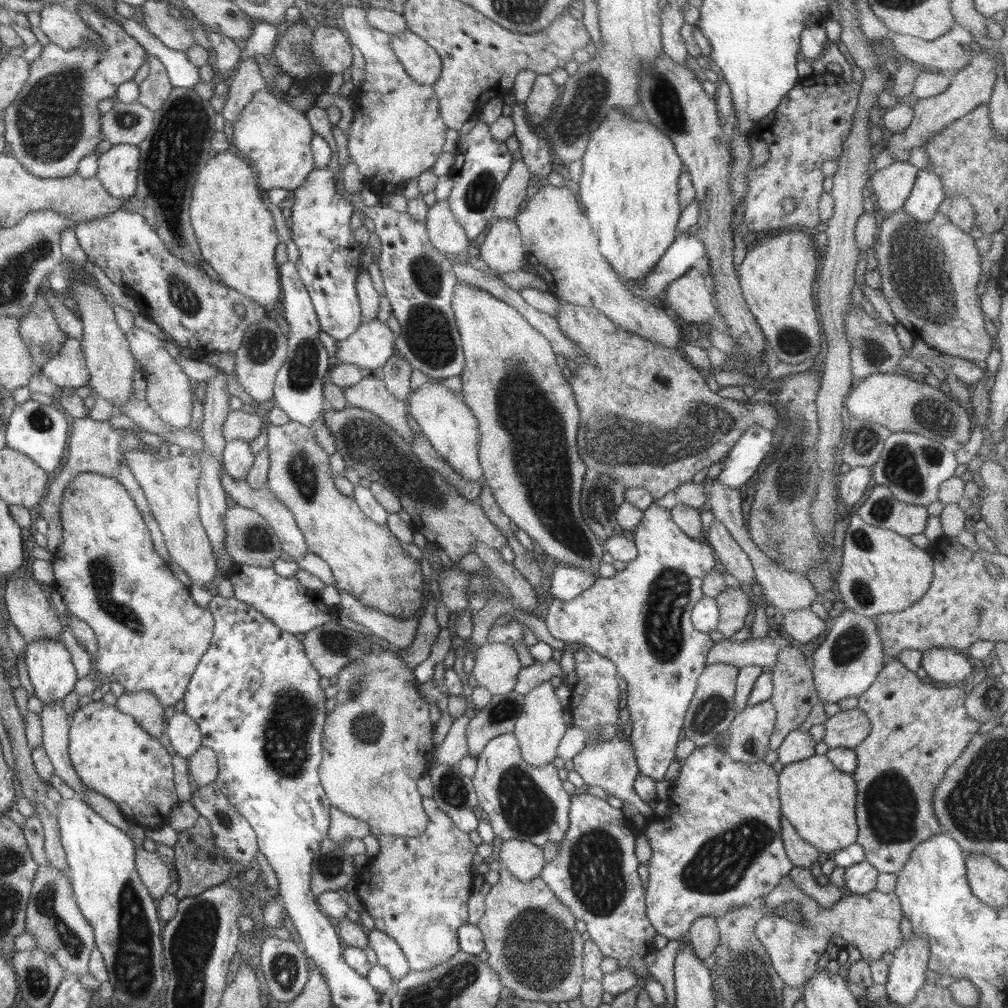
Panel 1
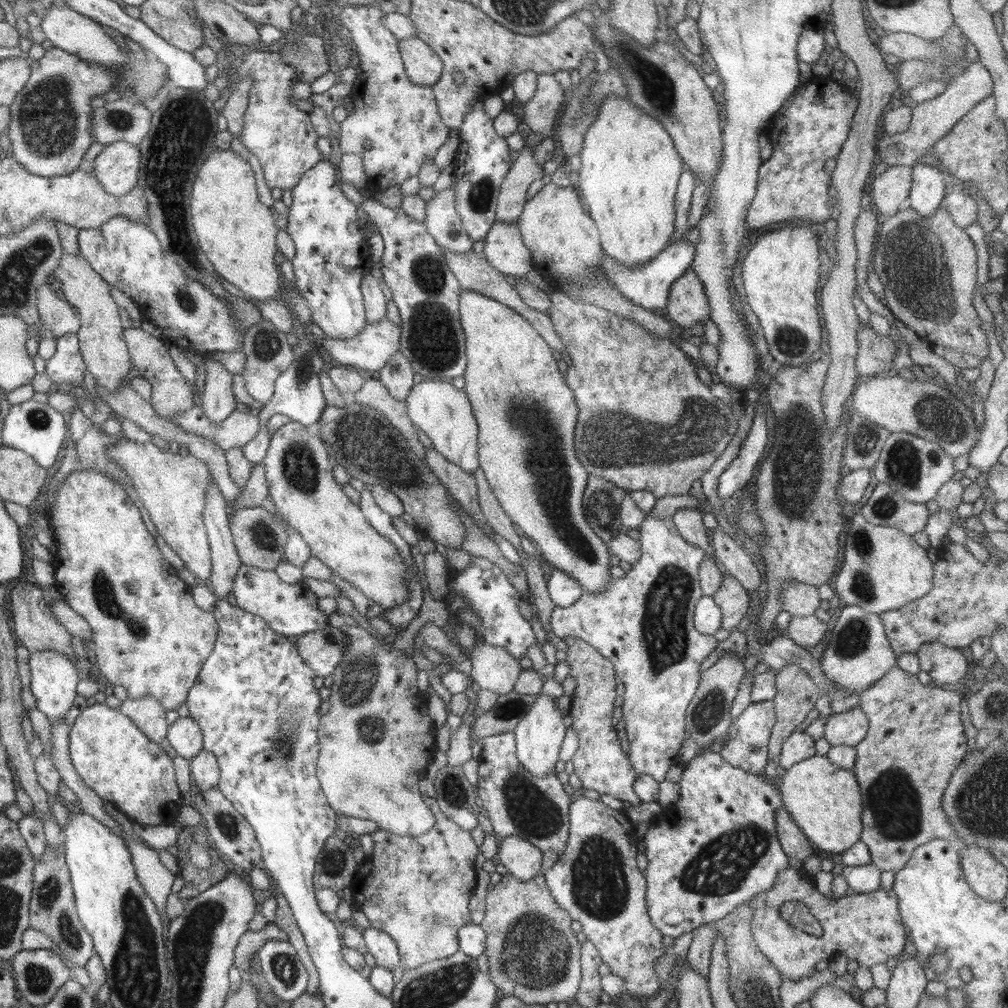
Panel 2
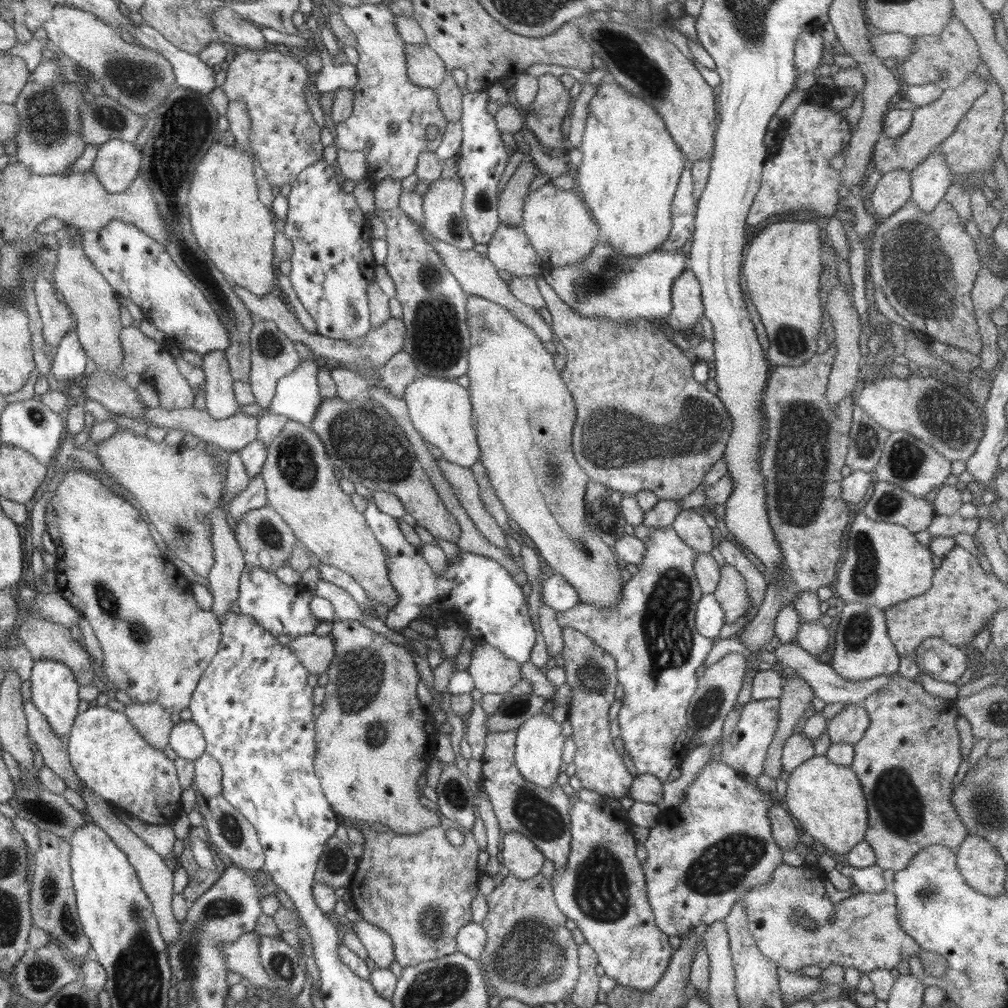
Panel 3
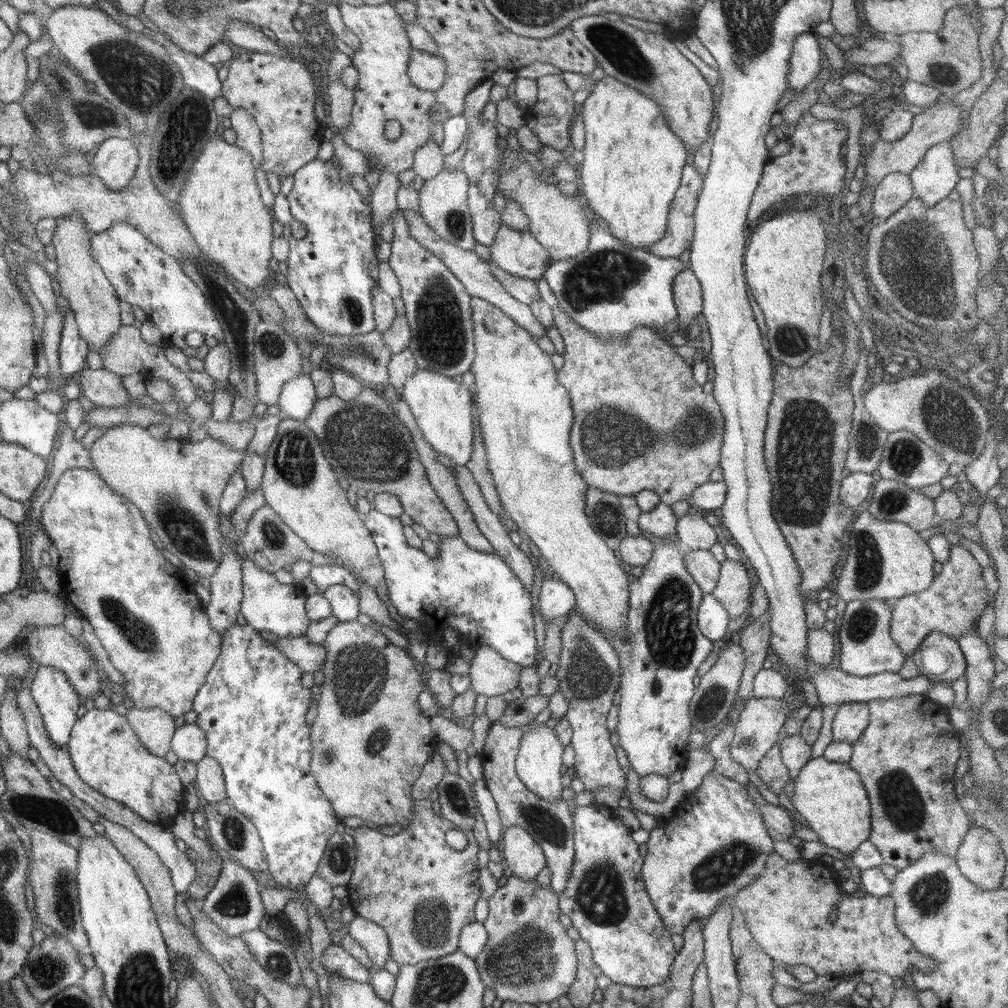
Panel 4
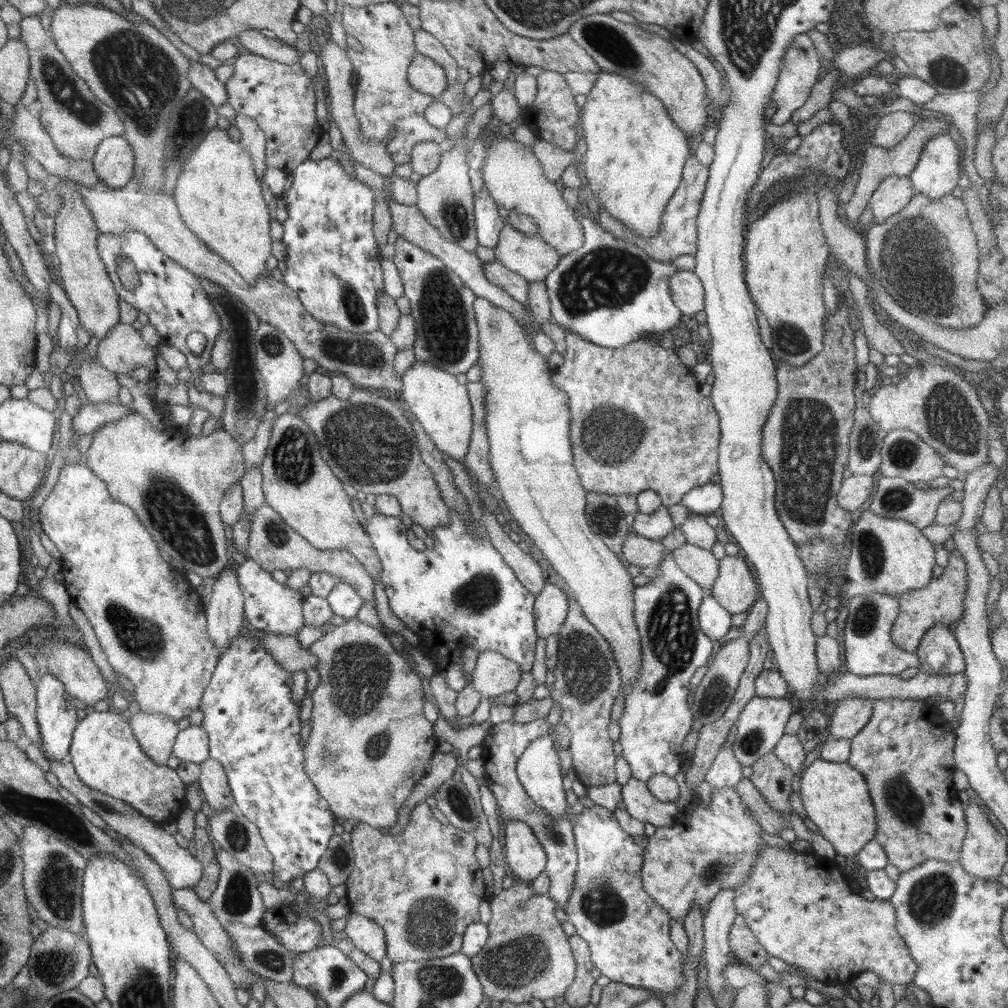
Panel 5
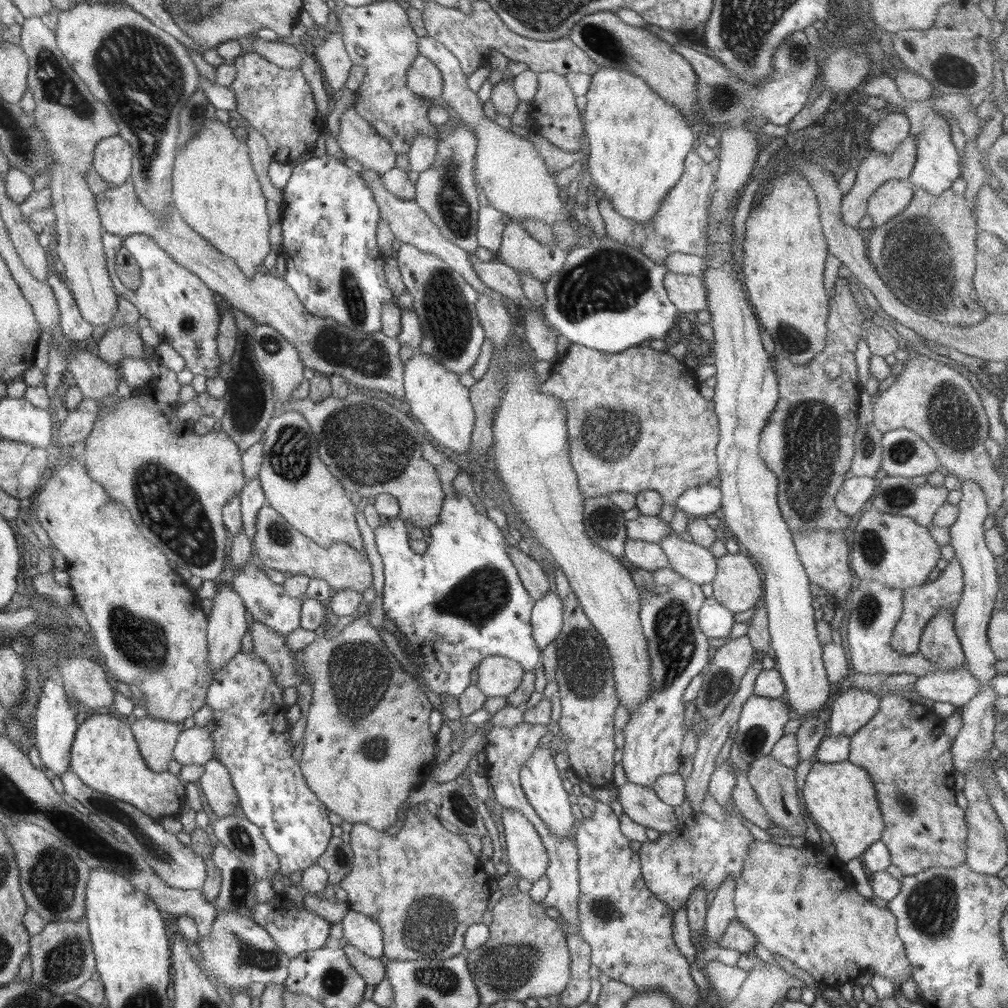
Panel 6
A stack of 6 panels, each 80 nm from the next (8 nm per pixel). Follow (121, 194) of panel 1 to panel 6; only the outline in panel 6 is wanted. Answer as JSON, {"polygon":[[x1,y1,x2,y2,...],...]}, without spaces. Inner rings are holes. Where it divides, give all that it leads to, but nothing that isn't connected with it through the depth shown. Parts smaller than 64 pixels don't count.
{"polygon":[[116,134,96,143,93,169,113,186,122,186,131,176,132,149]]}

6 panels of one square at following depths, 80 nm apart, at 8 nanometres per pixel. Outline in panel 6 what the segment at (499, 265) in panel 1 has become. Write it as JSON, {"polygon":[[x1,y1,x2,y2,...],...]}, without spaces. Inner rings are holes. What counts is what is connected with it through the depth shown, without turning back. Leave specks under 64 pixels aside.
{"polygon":[[510,220,505,224,496,254,499,260,516,272,530,273,536,280,546,283,564,266,567,253,568,249,563,249,554,242,548,245,538,242,522,228,522,223]]}

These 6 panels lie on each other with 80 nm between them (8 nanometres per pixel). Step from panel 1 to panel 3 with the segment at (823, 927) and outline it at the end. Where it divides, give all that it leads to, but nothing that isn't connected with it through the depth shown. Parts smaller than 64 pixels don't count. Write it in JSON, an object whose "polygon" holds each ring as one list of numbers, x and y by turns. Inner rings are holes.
{"polygon":[[804,862,798,867,780,863,766,884,740,895,738,902,748,915,748,930,763,956,781,966,780,968,794,973,800,973,804,966,819,966,824,970,830,964,840,964,844,970,855,968,862,974,868,974,876,969,894,970,900,962,909,960,920,965,921,969,932,976,944,974,948,962,934,952,922,952,916,942,900,927,899,919,896,917,897,898,891,889,887,888,878,894,855,891,855,895,833,904,826,895,824,887,826,876,824,870,814,865,814,862],[796,912,808,915,816,923,816,929,806,930,804,926,798,924,794,916]]}

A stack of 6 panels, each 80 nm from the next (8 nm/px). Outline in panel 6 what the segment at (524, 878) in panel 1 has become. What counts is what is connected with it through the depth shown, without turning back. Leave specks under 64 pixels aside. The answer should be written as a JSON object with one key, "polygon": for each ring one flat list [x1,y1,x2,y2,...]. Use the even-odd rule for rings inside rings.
{"polygon":[[499,808,499,817,504,825,507,862,516,876,531,883,546,874,549,856,534,825,517,810]]}

